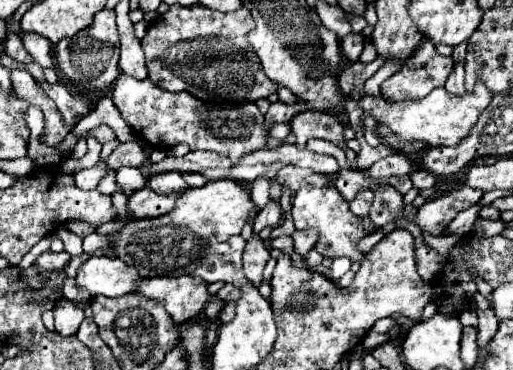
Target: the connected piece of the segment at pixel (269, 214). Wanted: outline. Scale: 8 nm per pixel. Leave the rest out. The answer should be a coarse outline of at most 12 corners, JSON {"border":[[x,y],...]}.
{"border":[[272,202],[254,220],[254,234],[276,226],[282,218],[280,206]]}

